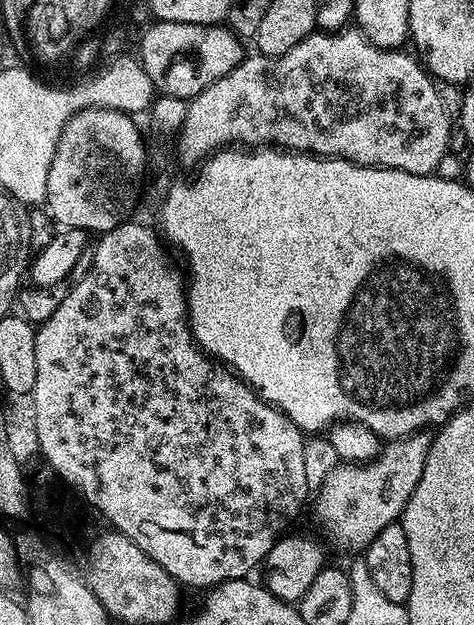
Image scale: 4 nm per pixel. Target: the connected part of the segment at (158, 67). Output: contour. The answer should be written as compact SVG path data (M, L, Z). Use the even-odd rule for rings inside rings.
M152 21L140 39L140 64L146 69L153 88L160 95L191 101L202 89L214 85L218 77L226 77L246 58L245 44L239 35L224 25L190 25Z

